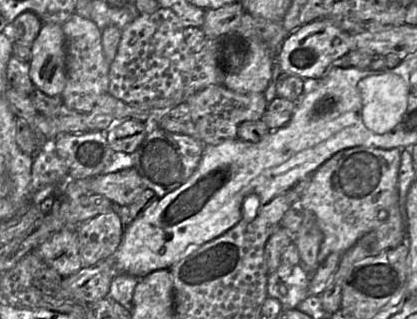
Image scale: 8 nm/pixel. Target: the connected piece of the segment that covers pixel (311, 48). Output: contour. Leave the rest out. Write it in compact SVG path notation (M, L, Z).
M327 18L316 19L290 33L282 43L277 61L280 73L294 74L305 80L321 78L332 63L353 49L353 37Z

